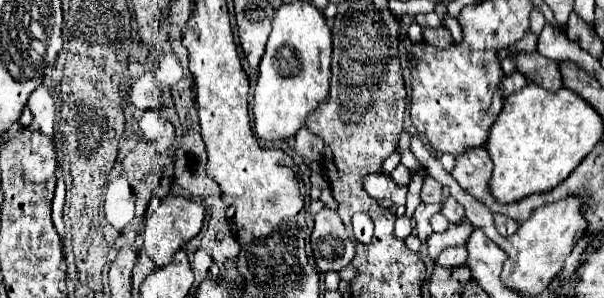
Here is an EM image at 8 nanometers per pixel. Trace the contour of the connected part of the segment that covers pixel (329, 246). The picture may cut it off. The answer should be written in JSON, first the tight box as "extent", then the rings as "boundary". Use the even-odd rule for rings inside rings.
{"extent":[310,210,356,272],"boundary":[[[320,210],[314,216],[314,232],[310,236],[316,266],[322,272],[342,270],[356,256],[354,242],[348,238],[340,216],[334,210]]]}

